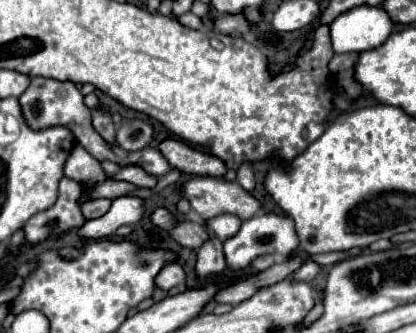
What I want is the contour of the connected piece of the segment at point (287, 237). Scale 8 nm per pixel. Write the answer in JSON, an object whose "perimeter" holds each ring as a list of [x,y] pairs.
{"perimeter":[[[267,213],[267,215],[251,217],[251,219],[243,221],[241,229],[233,237],[223,241],[223,253],[225,253],[227,267],[231,271],[239,273],[239,271],[245,271],[251,265],[251,261],[259,255],[271,253],[271,255],[277,255],[277,257],[287,257],[291,251],[295,251],[297,245],[299,245],[299,237],[295,233],[293,221],[289,217]]]}

